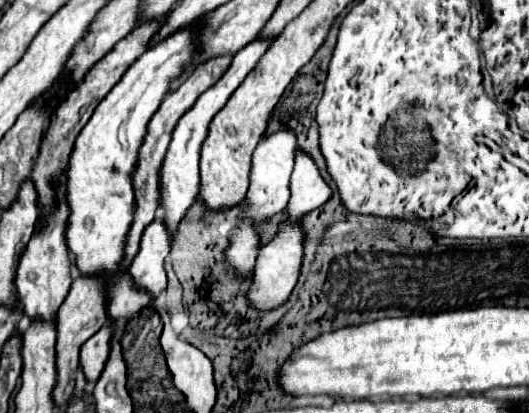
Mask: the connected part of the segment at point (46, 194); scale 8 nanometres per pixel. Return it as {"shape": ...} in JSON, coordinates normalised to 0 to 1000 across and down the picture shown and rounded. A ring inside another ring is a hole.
{"shape":[[[270,53],[267,63],[259,63],[244,87],[236,87],[229,102],[221,102],[214,111],[214,121],[206,131],[198,131],[198,140],[191,140],[191,150],[183,150],[161,179],[161,189],[127,228],[123,247],[115,247],[115,257],[108,257],[108,276],[100,276],[100,295],[93,295],[93,315],[85,315],[85,344],[78,344],[78,363],[70,373],[66,407],[62,407],[62,441],[66,441],[70,470],[74,470],[78,513],[93,513],[93,504],[100,499],[100,450],[104,450],[108,431],[115,426],[115,416],[127,407],[146,324],[172,286],[183,252],[225,199],[225,189],[236,179],[236,169],[278,121],[278,102],[297,77],[297,68],[301,68],[297,53]]]}

